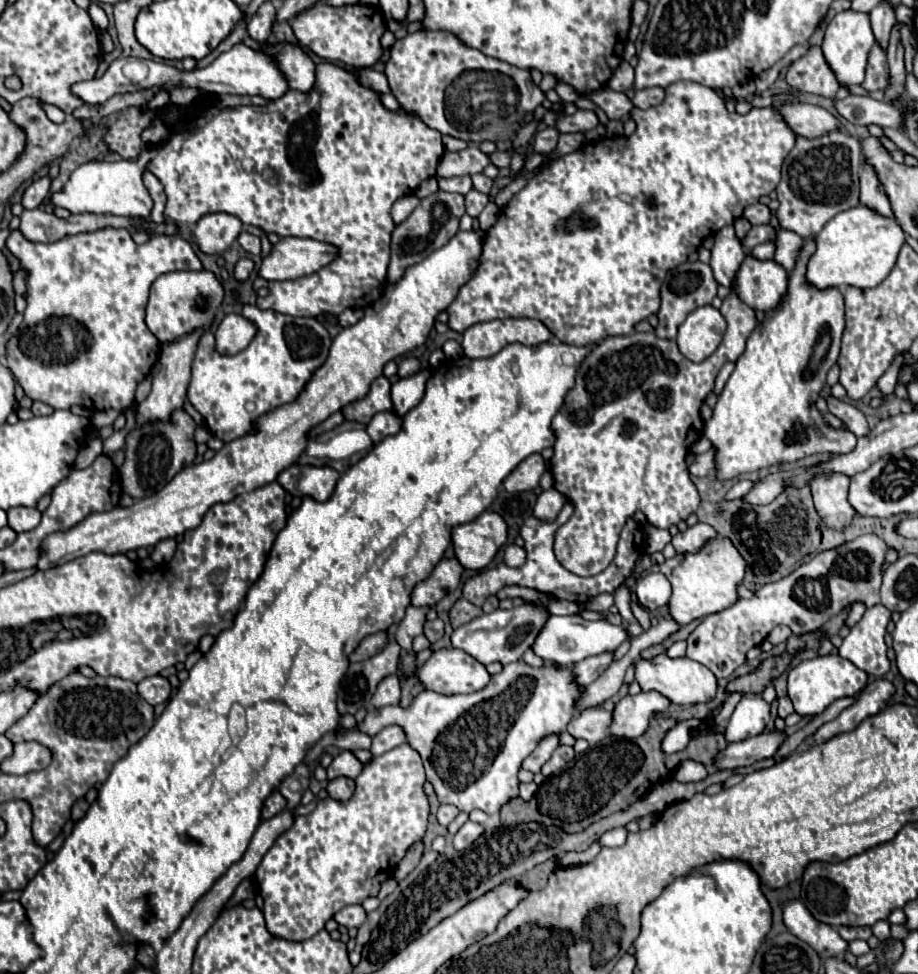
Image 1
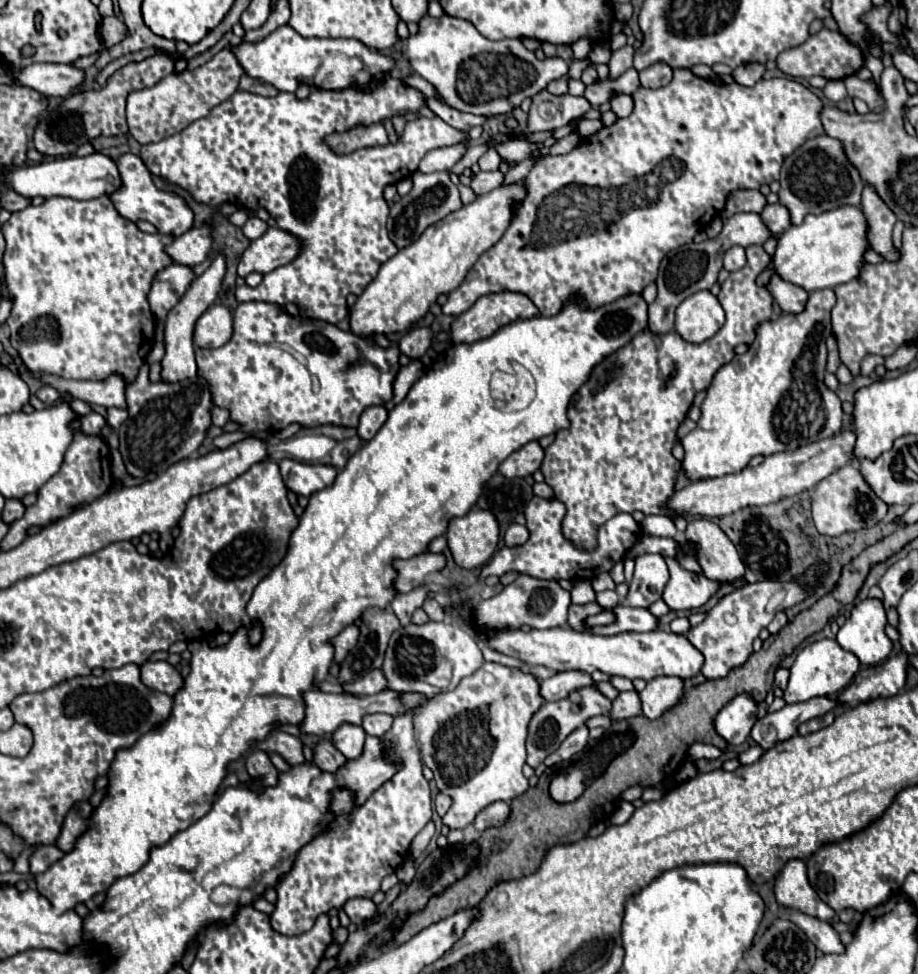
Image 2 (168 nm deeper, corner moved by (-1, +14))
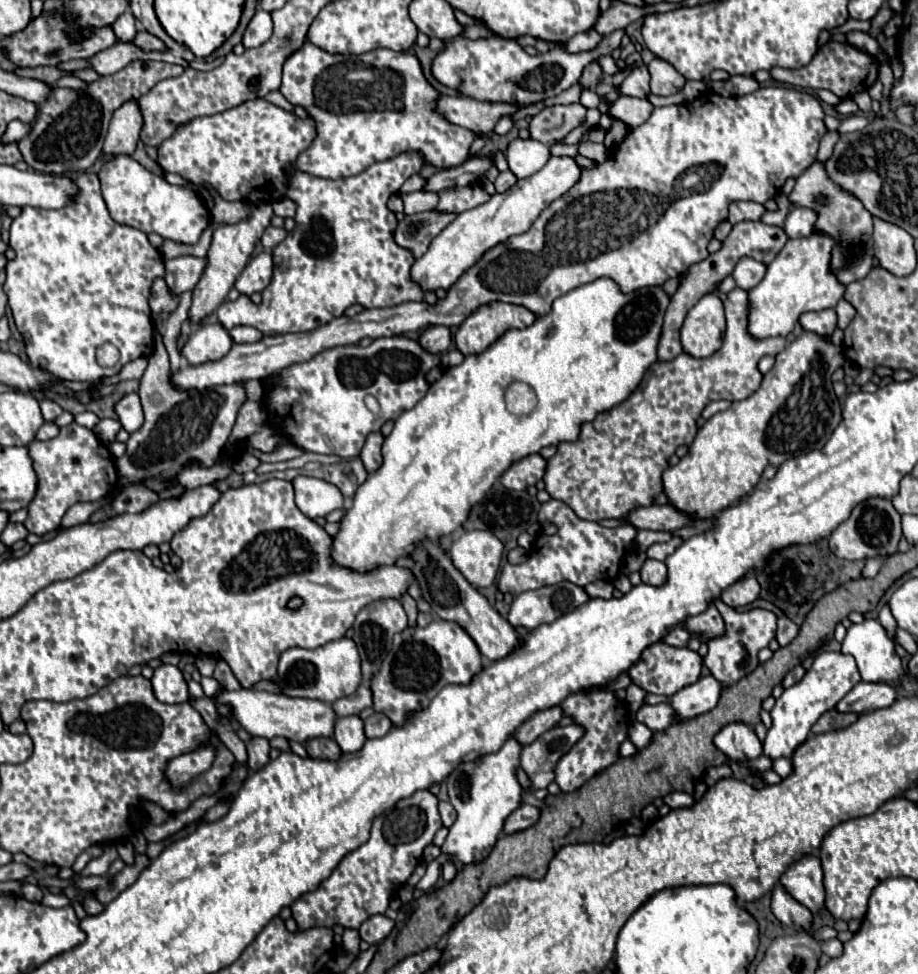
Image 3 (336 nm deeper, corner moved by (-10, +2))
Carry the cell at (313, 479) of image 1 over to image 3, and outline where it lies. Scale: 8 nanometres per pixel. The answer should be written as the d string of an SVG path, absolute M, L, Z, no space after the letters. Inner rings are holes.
M299 475L293 479L293 487L295 503L309 519L325 517L333 509L343 509L343 493L339 493L339 489L329 481Z

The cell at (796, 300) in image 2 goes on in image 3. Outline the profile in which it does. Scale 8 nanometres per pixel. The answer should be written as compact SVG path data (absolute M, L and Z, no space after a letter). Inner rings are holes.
M835 309L807 311L799 317L799 323L805 331L813 331L823 337L829 337L833 333L833 329L837 327L837 315L835 315Z

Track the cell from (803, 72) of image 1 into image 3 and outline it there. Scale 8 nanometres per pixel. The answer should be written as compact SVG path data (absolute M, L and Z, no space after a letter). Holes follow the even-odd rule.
M827 41L817 55L811 59L809 65L801 69L771 69L771 75L779 83L789 83L797 87L811 87L811 89L827 89L835 93L841 99L853 97L855 93L861 93L869 89L877 81L877 69L879 63L875 57L871 57L865 51L859 51L857 47L849 43L837 43L837 41Z

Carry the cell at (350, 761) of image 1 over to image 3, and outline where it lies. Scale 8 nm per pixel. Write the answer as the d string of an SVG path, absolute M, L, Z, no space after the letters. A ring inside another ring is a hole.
M339 717L335 725L335 737L337 745L341 747L343 753L357 753L363 749L367 735L363 731L363 721L355 717Z

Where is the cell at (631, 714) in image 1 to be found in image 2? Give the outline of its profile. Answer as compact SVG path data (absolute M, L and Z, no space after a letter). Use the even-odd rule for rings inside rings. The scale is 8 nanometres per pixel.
M656 677L644 691L640 691L642 711L648 719L658 719L668 709L680 703L684 695L684 681L680 677Z

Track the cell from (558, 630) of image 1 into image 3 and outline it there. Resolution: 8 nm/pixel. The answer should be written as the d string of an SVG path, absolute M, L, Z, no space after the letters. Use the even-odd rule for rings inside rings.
M673 627L667 631L667 635L663 637L663 643L673 645L673 647L685 647L689 641L689 631L685 631L683 627Z

